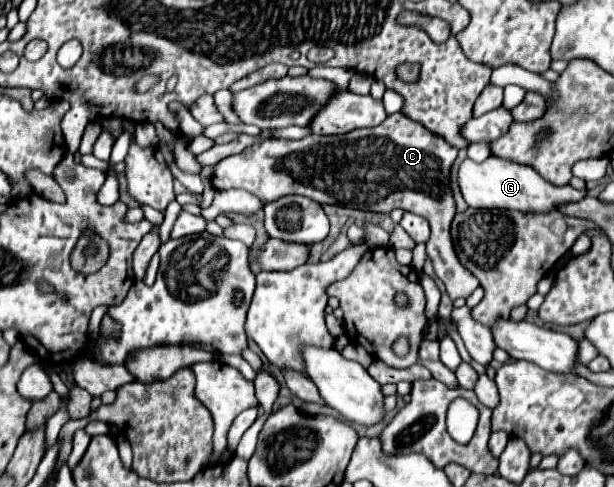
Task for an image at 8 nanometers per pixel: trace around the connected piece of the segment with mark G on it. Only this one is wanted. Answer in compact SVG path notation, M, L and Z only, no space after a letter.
M488 157L482 163L474 163L464 159L458 169L458 187L462 191L464 201L476 209L518 209L530 213L546 213L556 209L560 203L566 201L580 201L586 197L588 189L574 189L570 185L550 185L544 181L532 167L512 163L498 157Z

